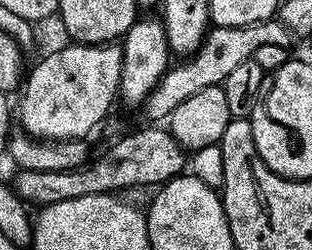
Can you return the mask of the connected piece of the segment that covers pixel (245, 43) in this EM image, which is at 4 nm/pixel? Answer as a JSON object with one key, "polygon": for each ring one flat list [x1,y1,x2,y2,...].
{"polygon":[[276,18,250,26,209,27,208,35,201,42,200,49,169,67,147,100,143,101,142,109,144,108,145,114,152,119,149,121,163,121,181,102,186,102,186,98,198,94,198,90,206,90,206,86,215,84,223,85,224,79,242,62,255,57,258,46,282,46,291,49,292,43,292,32]]}

